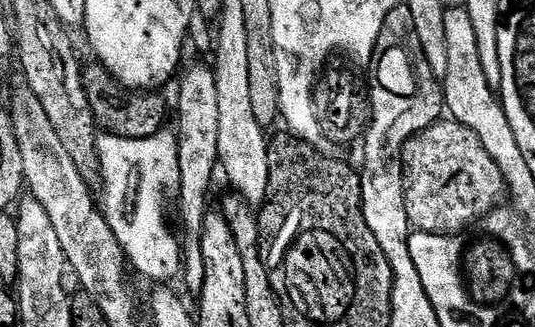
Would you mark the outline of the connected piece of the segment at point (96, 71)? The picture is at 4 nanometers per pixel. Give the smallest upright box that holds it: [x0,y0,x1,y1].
[82,62,167,139]

